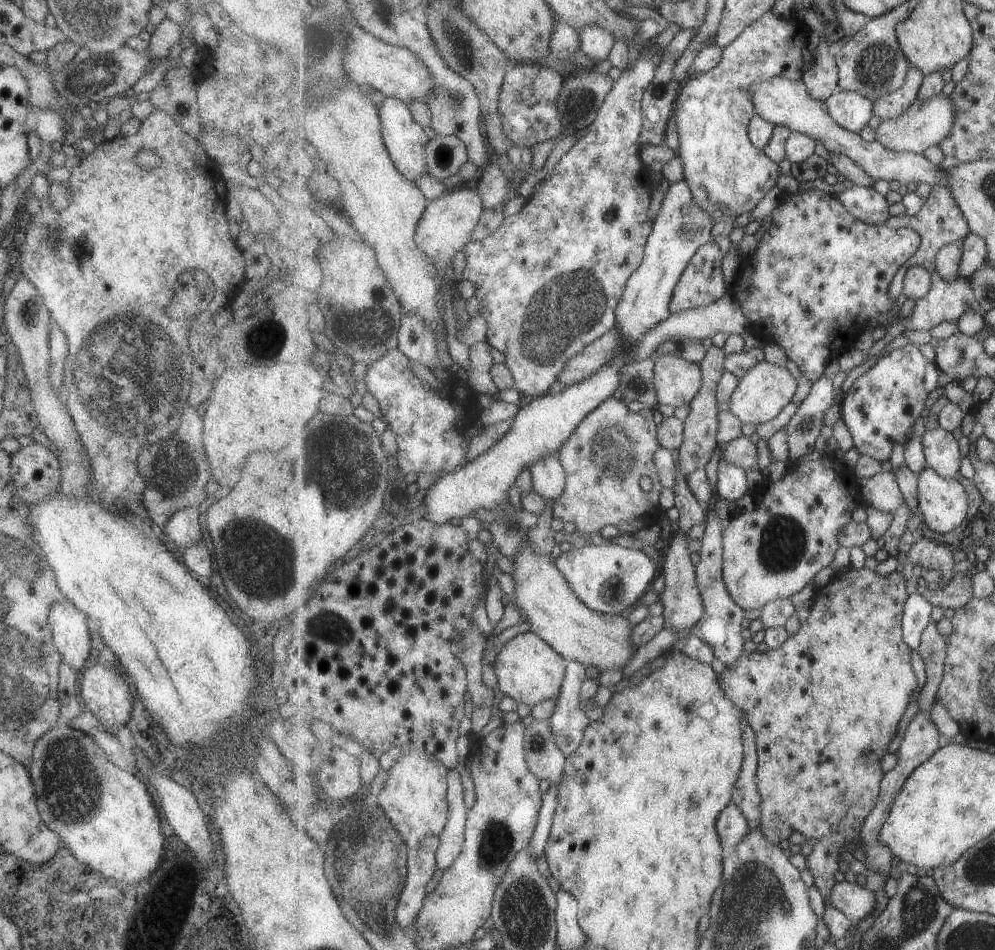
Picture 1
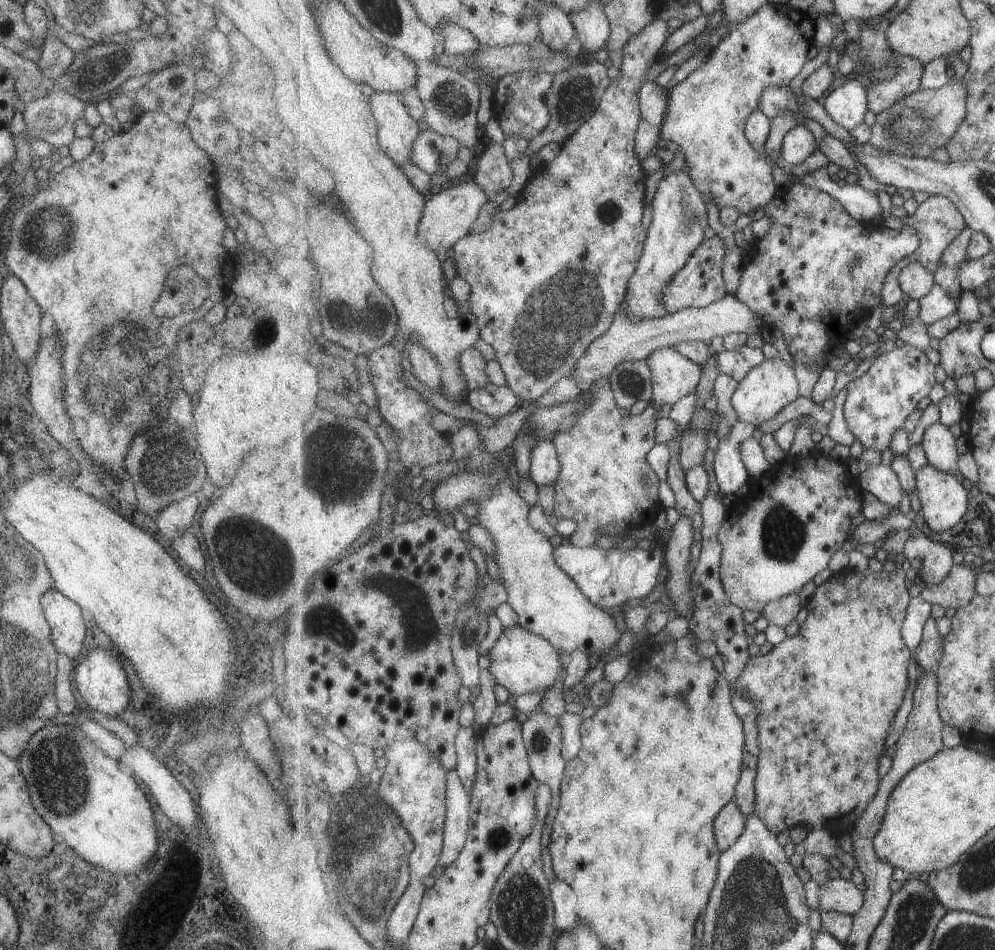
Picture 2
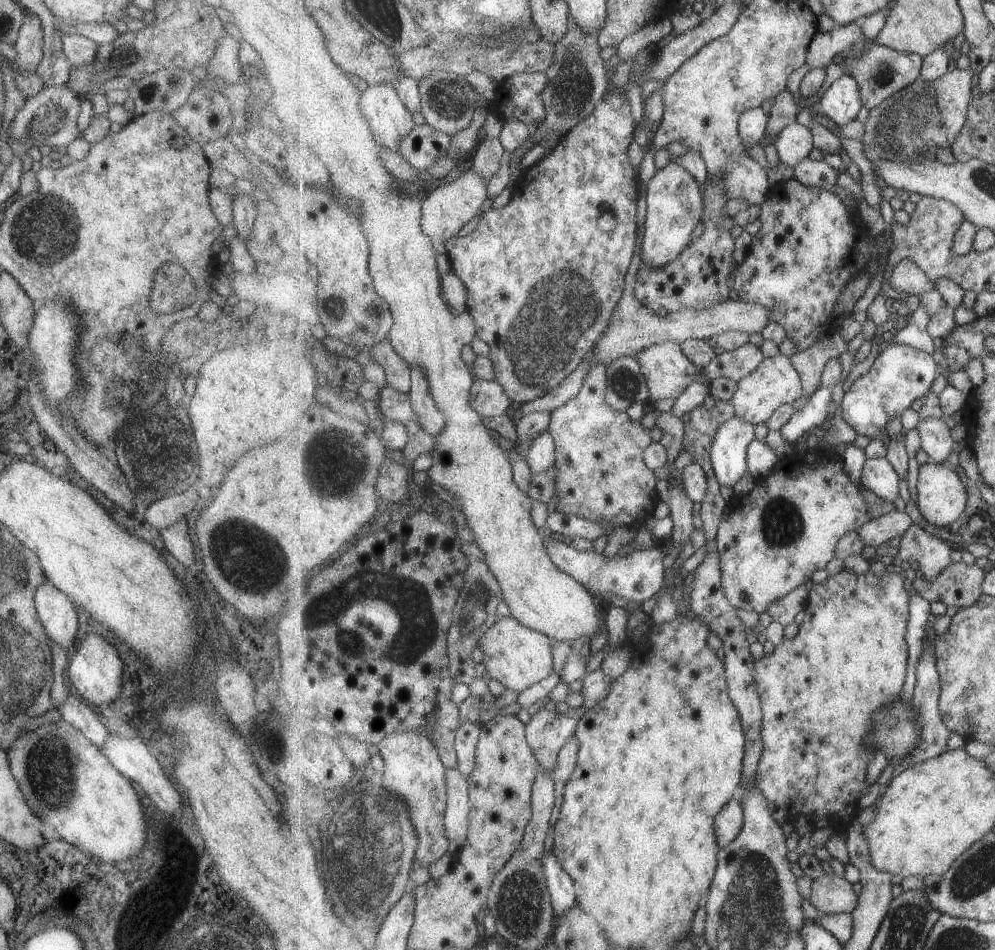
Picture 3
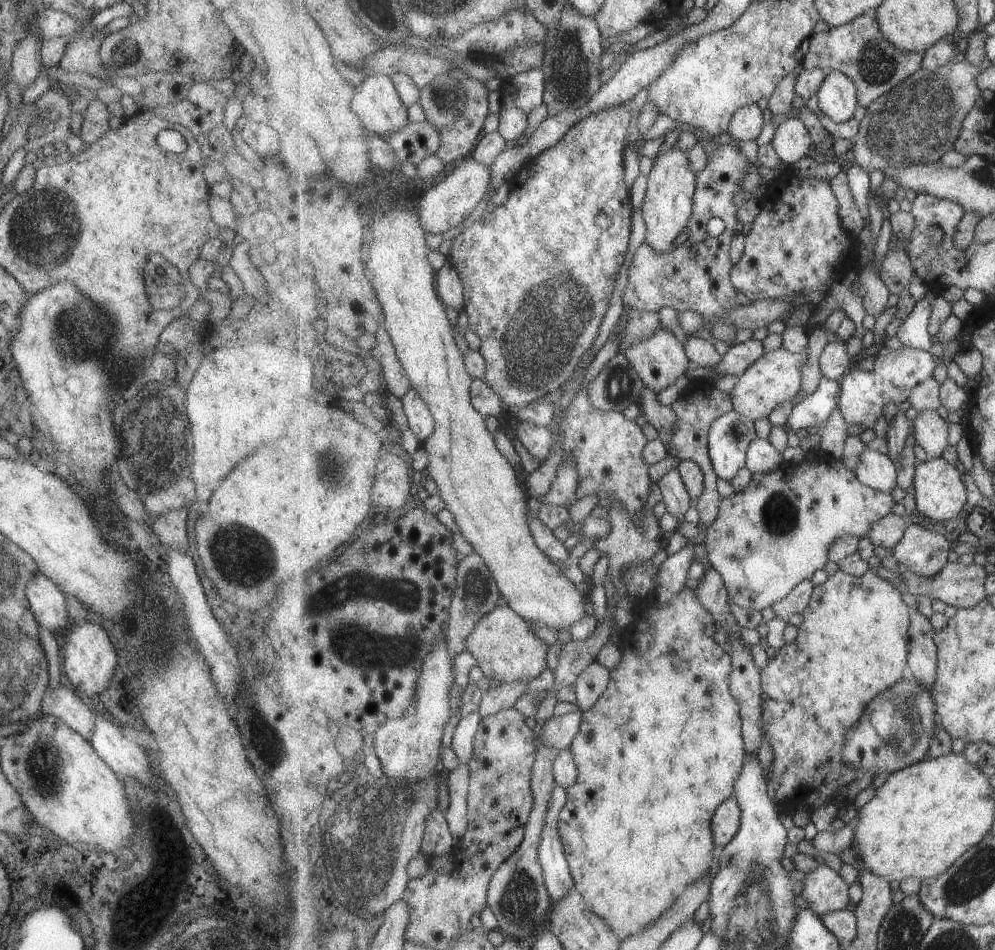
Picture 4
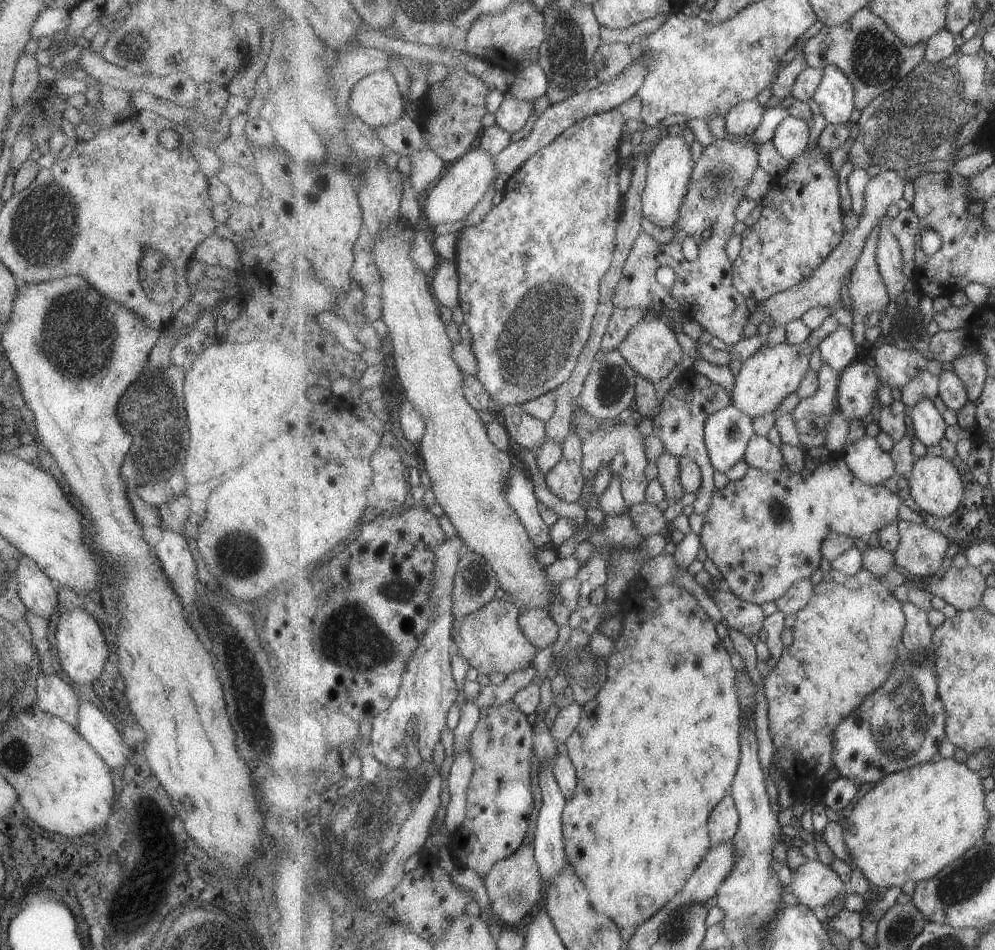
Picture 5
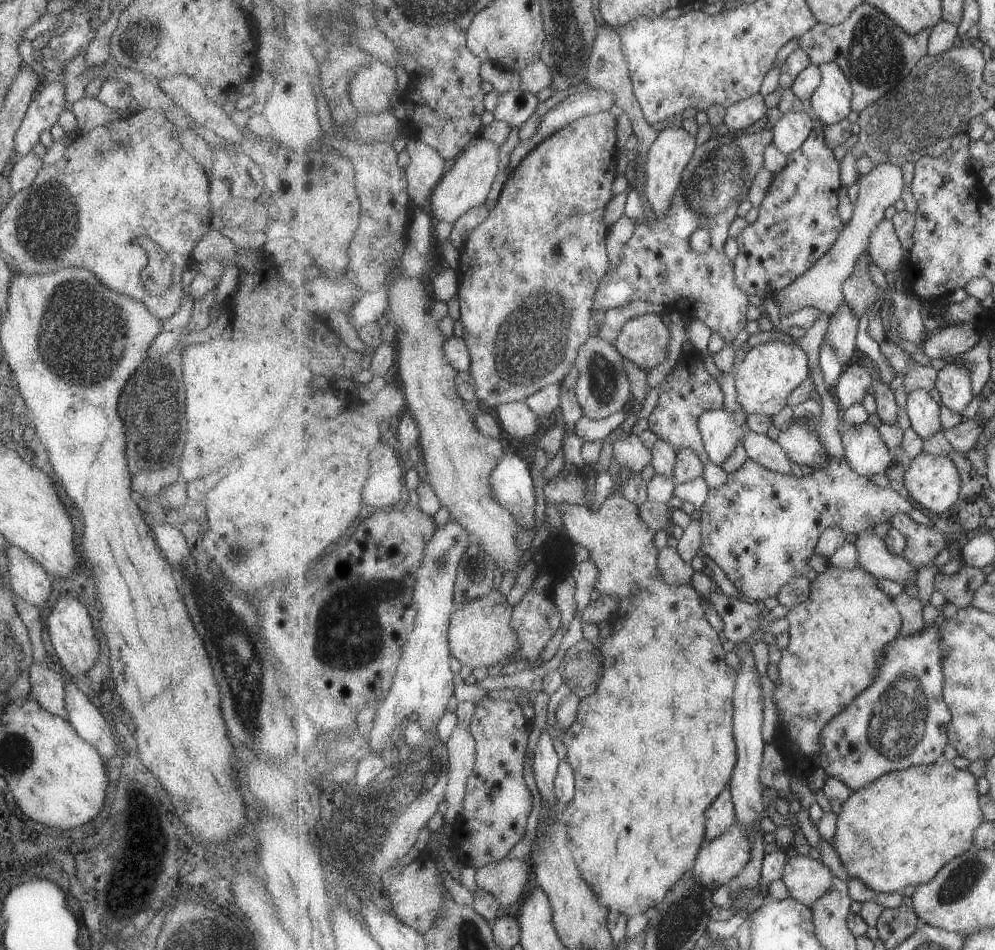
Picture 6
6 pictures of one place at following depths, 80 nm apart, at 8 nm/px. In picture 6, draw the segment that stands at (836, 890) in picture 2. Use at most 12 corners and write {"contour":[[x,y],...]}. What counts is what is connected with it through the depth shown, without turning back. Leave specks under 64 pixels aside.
{"contour":[[796,854],[785,861],[789,895],[813,908],[834,885],[821,860]]}

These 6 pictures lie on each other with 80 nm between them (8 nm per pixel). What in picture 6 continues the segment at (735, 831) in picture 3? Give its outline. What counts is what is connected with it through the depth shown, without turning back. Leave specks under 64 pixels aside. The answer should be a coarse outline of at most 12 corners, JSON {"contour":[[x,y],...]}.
{"contour":[[728,786],[706,810],[706,840],[738,822]]}

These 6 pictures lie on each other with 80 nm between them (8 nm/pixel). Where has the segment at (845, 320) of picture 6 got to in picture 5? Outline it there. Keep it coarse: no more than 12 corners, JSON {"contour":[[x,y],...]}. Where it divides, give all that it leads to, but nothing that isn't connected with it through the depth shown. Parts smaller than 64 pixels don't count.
{"contour":[[853,329],[823,339],[822,363],[843,372],[857,356]]}

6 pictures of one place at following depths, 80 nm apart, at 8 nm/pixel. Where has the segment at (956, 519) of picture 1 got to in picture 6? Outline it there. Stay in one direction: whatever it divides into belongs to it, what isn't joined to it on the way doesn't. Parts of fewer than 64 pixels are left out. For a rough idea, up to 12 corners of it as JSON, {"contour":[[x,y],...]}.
{"contour":[[922,452],[906,463],[915,501],[941,514],[960,497],[950,456]]}

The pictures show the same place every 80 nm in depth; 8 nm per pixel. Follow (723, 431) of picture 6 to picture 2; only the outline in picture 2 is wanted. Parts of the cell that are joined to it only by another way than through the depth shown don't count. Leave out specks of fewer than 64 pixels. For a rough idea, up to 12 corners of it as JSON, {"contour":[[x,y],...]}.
{"contour":[[738,420],[714,460],[719,486],[732,498],[750,480],[741,445],[756,426]]}

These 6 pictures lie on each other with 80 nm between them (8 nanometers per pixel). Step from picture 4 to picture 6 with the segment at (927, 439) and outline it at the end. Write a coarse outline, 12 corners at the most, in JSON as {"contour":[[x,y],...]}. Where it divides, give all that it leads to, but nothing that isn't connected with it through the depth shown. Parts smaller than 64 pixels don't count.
{"contour":[[927,390],[908,394],[911,428],[923,438],[945,430],[941,406]]}

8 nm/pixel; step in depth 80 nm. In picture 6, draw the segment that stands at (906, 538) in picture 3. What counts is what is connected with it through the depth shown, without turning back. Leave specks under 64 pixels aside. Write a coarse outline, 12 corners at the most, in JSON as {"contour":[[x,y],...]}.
{"contour":[[897,513],[891,526],[906,537],[903,557],[917,570],[931,566],[947,546],[934,526]]}

